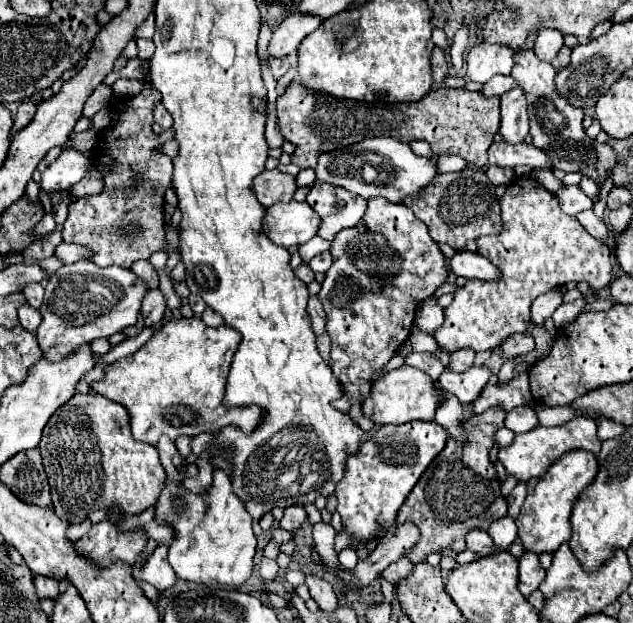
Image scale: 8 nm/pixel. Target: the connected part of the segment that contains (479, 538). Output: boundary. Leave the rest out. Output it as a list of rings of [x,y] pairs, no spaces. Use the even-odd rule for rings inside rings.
[[[474,529],[470,531],[470,535],[466,535],[466,549],[470,549],[472,553],[480,555],[480,557],[488,557],[494,553],[494,543],[490,539],[490,535],[482,529]]]

